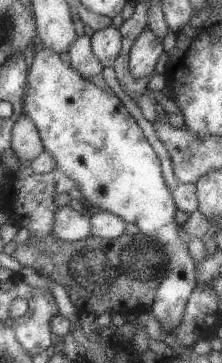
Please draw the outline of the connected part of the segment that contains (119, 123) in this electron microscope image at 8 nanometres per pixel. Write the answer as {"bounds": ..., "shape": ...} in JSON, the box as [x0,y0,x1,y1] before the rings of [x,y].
{"bounds":[21,48,196,335],"shape":[[[43,48],[35,54],[26,81],[27,94],[21,108],[37,129],[43,150],[51,154],[55,162],[53,170],[63,172],[77,184],[84,207],[91,211],[111,212],[126,224],[135,224],[139,233],[151,236],[161,244],[163,253],[167,256],[167,268],[155,292],[151,311],[161,330],[173,335],[173,328],[181,322],[187,299],[195,288],[196,269],[193,267],[193,258],[189,256],[187,243],[177,234],[179,225],[173,218],[175,203],[171,198],[171,191],[167,190],[163,182],[159,159],[155,152],[117,96],[84,79],[75,69],[60,60],[53,50]]]}

